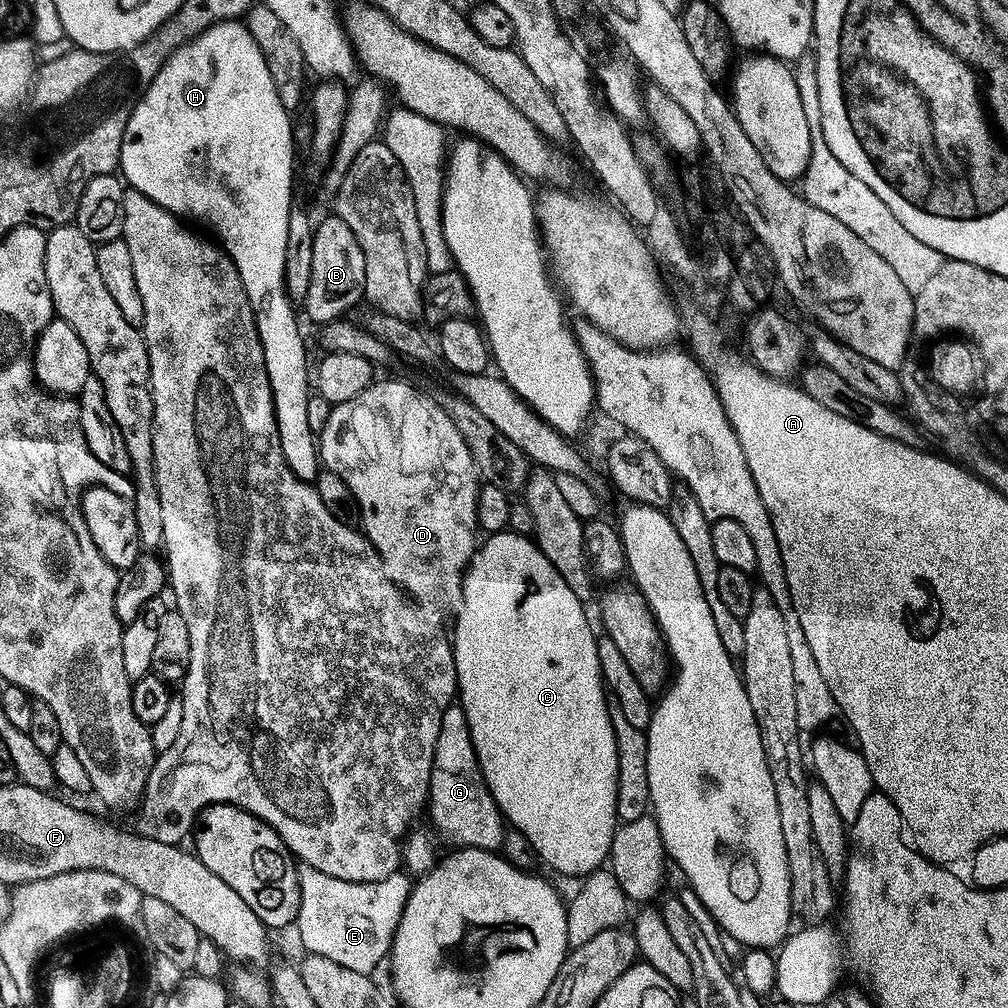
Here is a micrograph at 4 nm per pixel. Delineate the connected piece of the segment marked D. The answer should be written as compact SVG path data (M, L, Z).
M377 379L350 402L342 402L333 407L326 426L318 433L318 455L323 467L342 478L342 482L349 487L359 511L364 515L363 520L365 514L368 515L362 525L362 531L368 537L372 547L376 549L377 554L380 555L380 563L384 565L384 573L398 587L404 589L413 600L423 602L425 605L439 605L439 600L459 601L460 586L464 583L464 573L478 547L476 499L482 487L482 480L476 471L476 463L470 450L466 450L466 442L462 442L462 434L458 434L458 426L454 426L454 422L450 422L446 410L441 408L435 399L431 400L426 393L419 392L414 385L407 384L404 380Z

